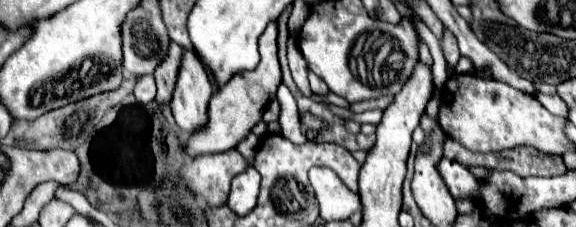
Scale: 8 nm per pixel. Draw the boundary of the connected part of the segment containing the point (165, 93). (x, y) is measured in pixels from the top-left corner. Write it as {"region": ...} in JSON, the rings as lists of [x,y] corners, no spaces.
{"region":[[[170,43],[170,51],[168,57],[160,63],[160,67],[156,69],[154,77],[156,77],[156,85],[158,85],[158,95],[156,95],[156,103],[160,105],[168,105],[176,87],[176,73],[180,69],[180,57],[184,55],[184,49],[176,43]]]}

